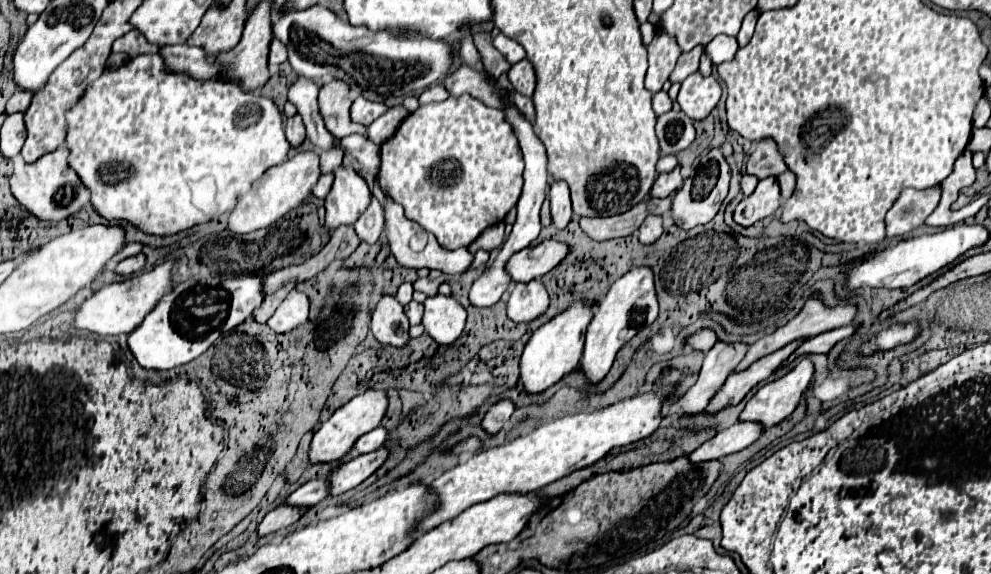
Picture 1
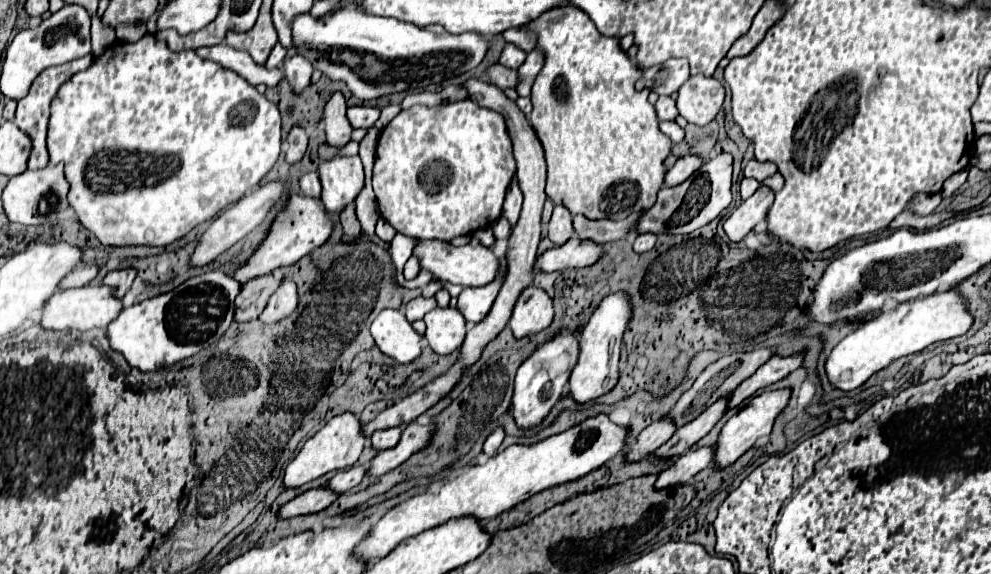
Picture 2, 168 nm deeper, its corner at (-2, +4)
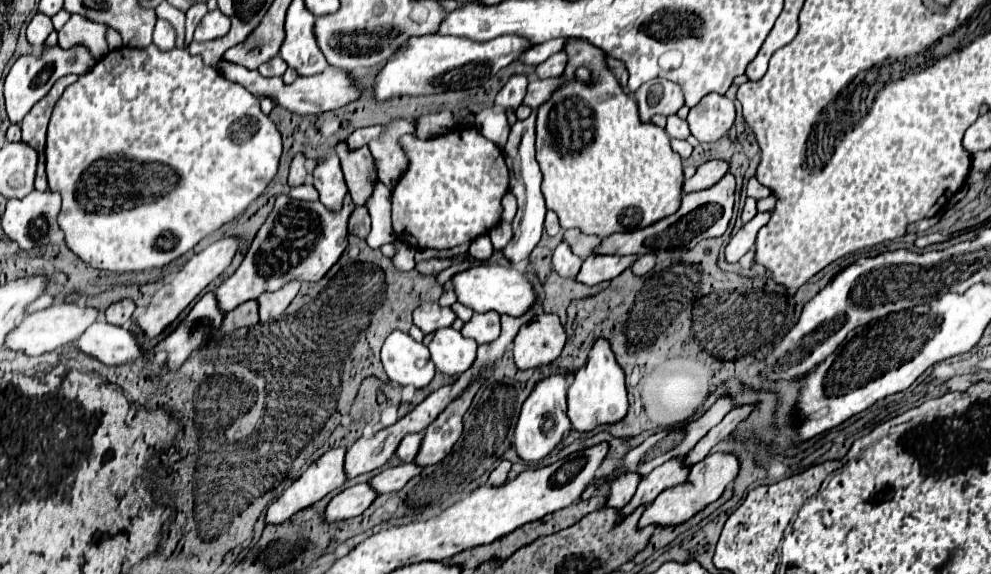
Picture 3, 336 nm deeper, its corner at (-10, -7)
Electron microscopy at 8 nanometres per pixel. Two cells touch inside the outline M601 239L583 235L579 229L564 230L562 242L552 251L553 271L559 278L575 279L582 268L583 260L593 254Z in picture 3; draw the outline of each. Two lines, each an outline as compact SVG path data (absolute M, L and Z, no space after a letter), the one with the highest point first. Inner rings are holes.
M572 228L564 230L562 242L567 243L574 255L586 260L589 255L593 254L593 250L599 245L601 239L595 238L595 236L583 235L579 229Z
M566 242L559 243L552 253L553 271L559 278L575 279L582 268L583 260L570 251Z

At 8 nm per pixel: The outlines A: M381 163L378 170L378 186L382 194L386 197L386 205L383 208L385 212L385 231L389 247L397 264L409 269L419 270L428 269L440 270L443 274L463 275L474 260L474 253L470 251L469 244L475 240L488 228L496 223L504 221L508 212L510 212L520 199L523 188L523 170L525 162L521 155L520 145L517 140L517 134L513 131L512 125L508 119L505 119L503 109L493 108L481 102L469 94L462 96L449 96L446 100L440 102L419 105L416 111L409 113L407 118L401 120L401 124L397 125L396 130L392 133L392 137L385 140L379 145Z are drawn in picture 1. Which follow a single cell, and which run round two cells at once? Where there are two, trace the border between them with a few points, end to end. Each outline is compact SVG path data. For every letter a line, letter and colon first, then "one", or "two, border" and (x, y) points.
A: two, border (386, 197), (394, 200), (409, 219), (421, 225), (443, 247), (468, 247)

